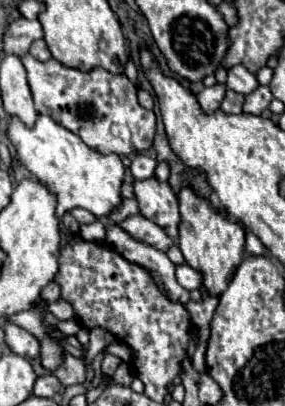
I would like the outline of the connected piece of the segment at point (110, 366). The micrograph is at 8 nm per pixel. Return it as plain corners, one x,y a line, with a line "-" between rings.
107,354
105,358
103,358
103,364
101,364
101,372
105,374
105,376
113,376
113,372
117,370
117,366
121,364
121,358
117,358
117,356
113,356
113,354

